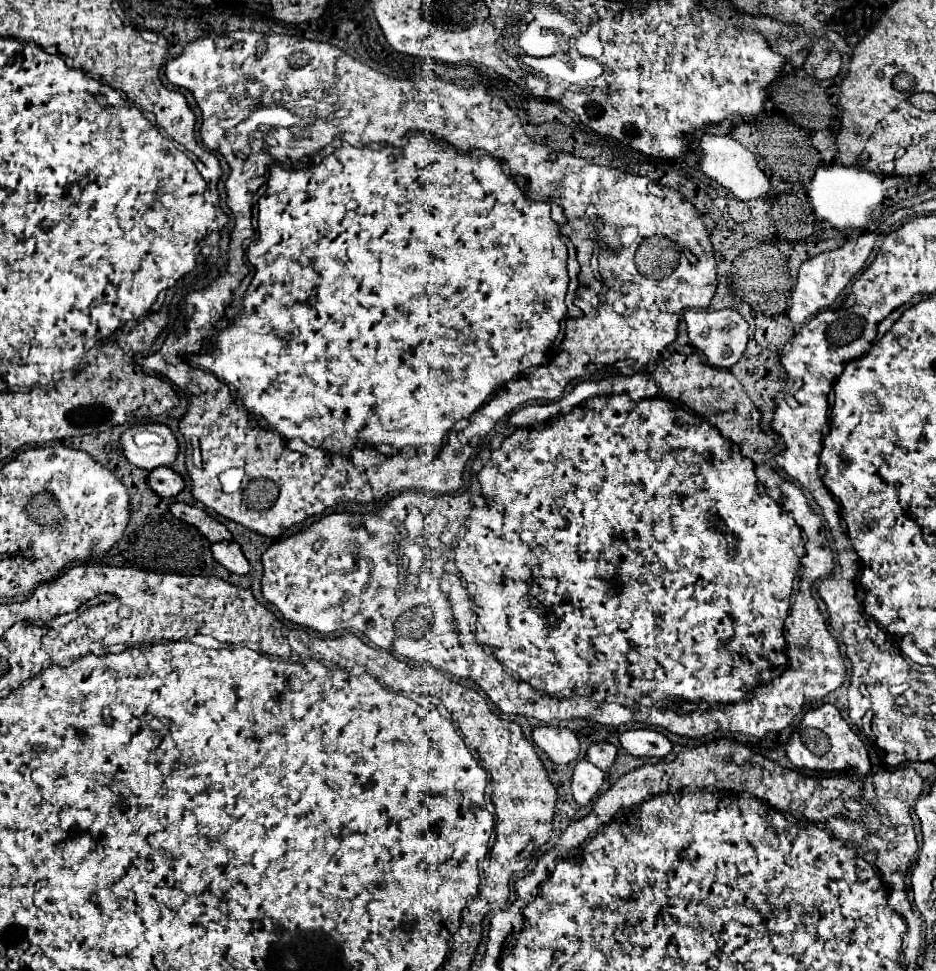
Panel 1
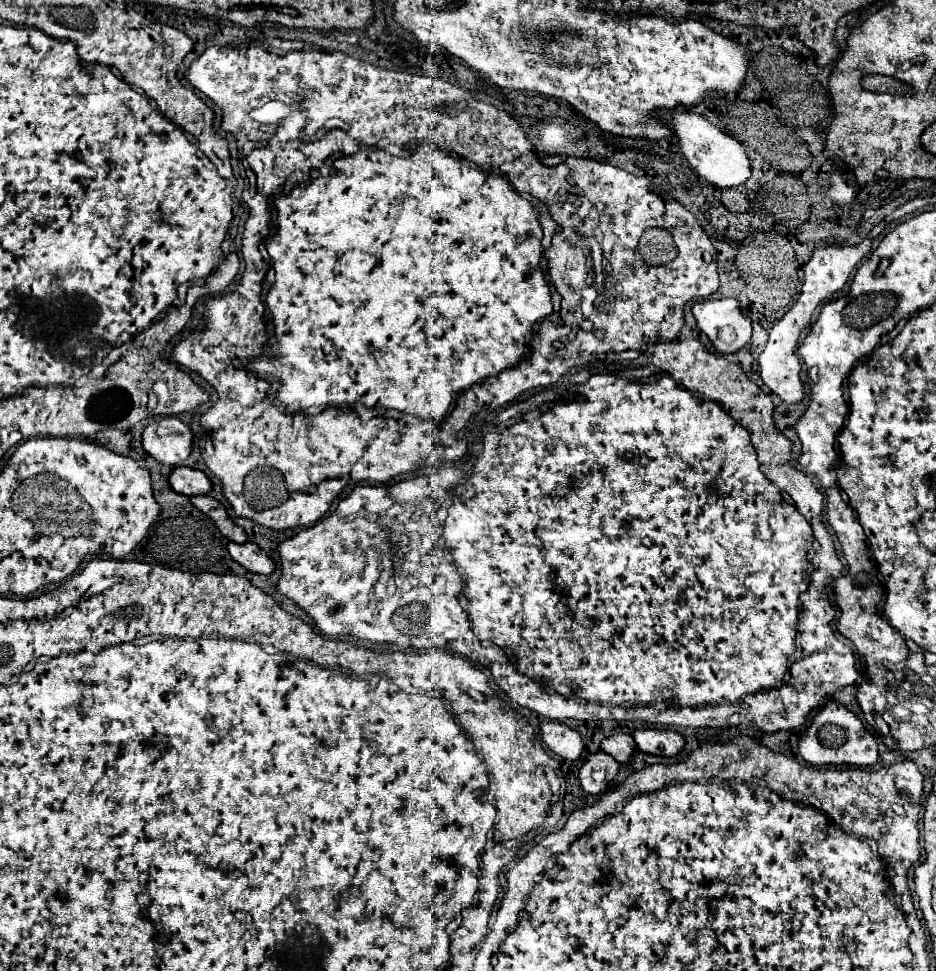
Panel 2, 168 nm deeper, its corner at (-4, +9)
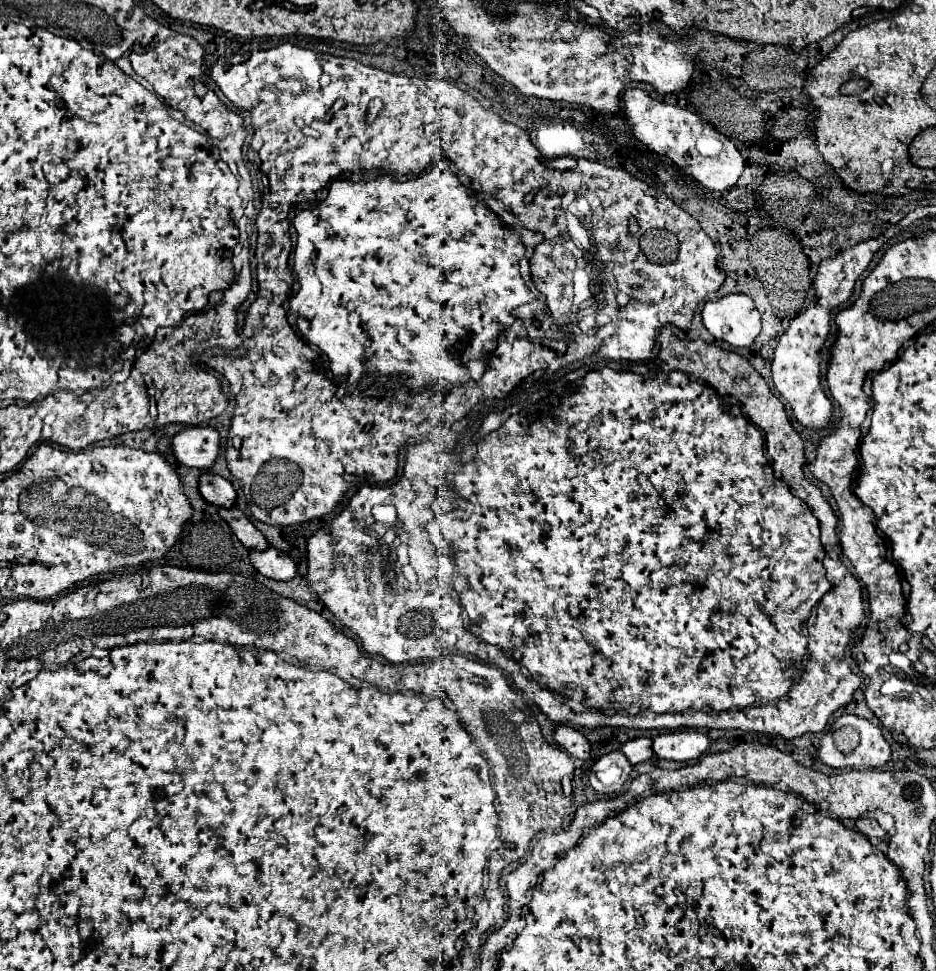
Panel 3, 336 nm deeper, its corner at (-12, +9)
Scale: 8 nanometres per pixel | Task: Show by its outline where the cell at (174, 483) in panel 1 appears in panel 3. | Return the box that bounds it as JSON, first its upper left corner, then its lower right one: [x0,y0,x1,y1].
[200,473,236,507]

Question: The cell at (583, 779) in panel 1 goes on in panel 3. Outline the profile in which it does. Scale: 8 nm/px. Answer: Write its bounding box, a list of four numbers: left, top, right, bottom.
[590,751,632,793]

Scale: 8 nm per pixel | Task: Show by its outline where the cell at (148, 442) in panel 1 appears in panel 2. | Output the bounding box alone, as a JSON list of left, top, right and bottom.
[142,417,192,467]

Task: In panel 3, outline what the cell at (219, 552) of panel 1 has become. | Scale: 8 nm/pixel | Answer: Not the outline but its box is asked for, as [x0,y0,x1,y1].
[250,547,298,581]

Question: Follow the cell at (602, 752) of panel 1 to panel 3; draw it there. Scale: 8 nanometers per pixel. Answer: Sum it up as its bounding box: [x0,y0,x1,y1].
[622,737,654,765]

